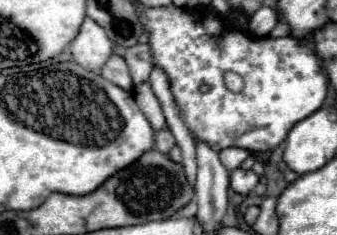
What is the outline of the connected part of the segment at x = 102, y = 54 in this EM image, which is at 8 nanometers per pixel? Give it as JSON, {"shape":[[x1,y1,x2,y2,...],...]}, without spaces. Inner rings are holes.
{"shape":[[85,17,79,35,69,45,69,51,75,63,89,71,99,71,111,57,111,47,111,39,107,37,105,29,91,21,91,17]]}

